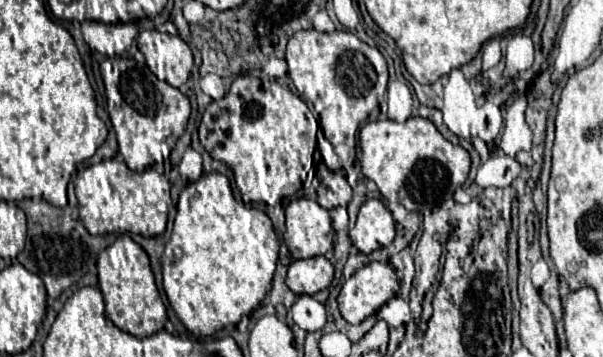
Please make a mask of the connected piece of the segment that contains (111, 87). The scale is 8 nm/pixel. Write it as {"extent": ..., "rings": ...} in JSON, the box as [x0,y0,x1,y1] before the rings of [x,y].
{"extent":[100,56,190,172],"rings":[[[138,56],[104,60],[100,72],[106,92],[106,110],[118,136],[118,151],[134,172],[152,167],[164,172],[165,152],[176,144],[190,116],[190,100],[170,84],[154,78],[150,68]]]}

